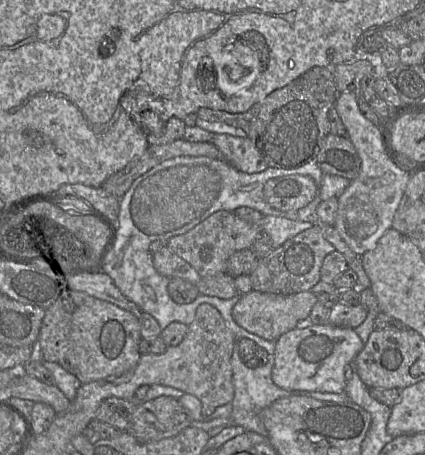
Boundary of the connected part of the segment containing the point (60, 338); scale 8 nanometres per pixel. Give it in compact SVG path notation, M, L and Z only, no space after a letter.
M66 290L45 309L39 331L37 353L43 360L54 362L75 375L82 384L119 376L133 369L140 360L139 343L142 339L139 318L113 303L95 298L82 291Z

